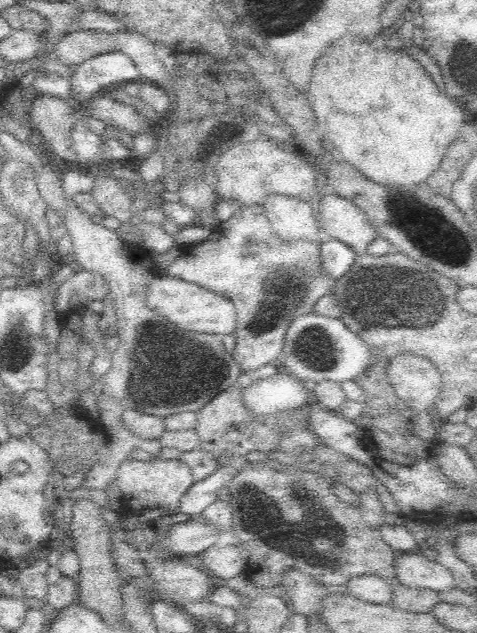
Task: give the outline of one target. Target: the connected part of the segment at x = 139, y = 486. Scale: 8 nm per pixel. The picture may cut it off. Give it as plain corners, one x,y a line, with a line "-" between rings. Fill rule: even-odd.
131,457
125,459
118,469
114,481
123,495
125,514
130,514
153,529
155,521
161,517
167,519
179,512
181,496
194,484
191,468
181,459
156,458
151,461
139,461

